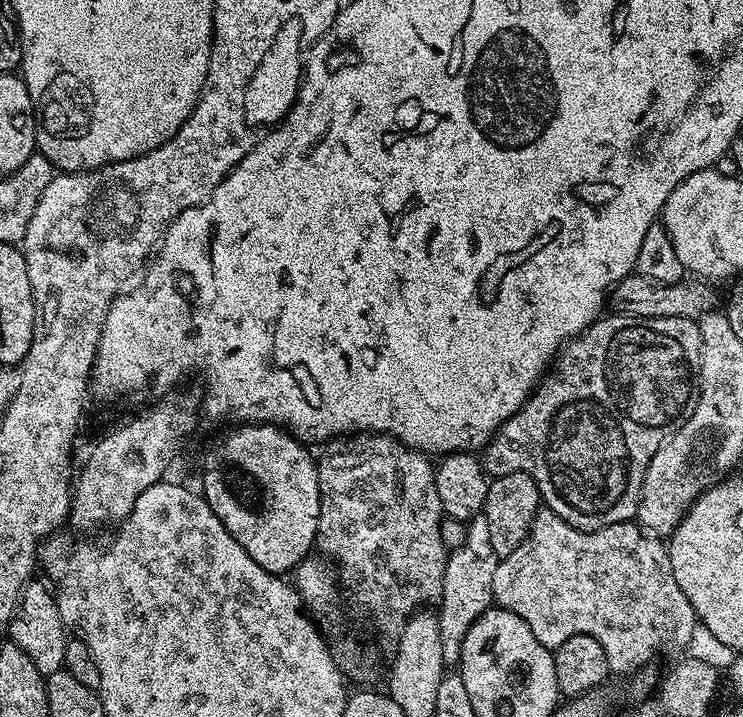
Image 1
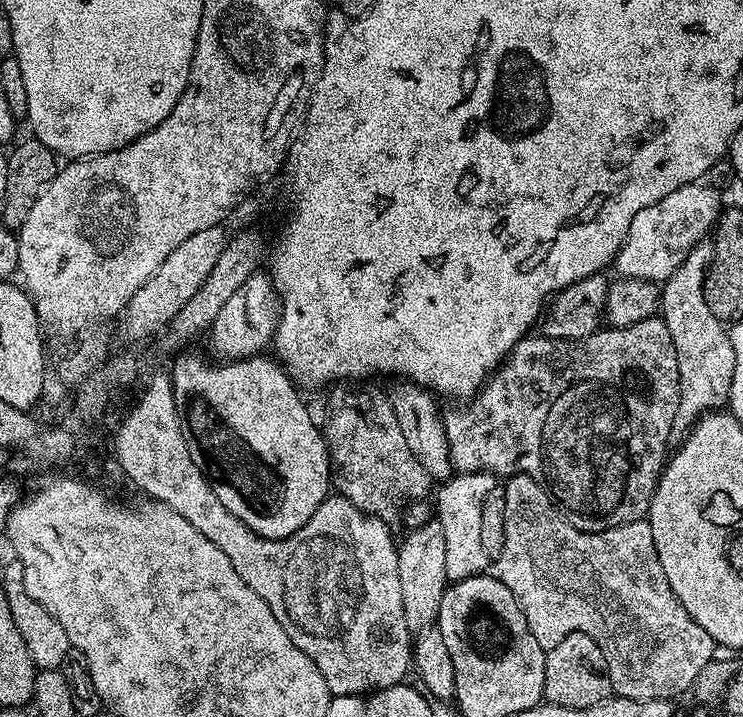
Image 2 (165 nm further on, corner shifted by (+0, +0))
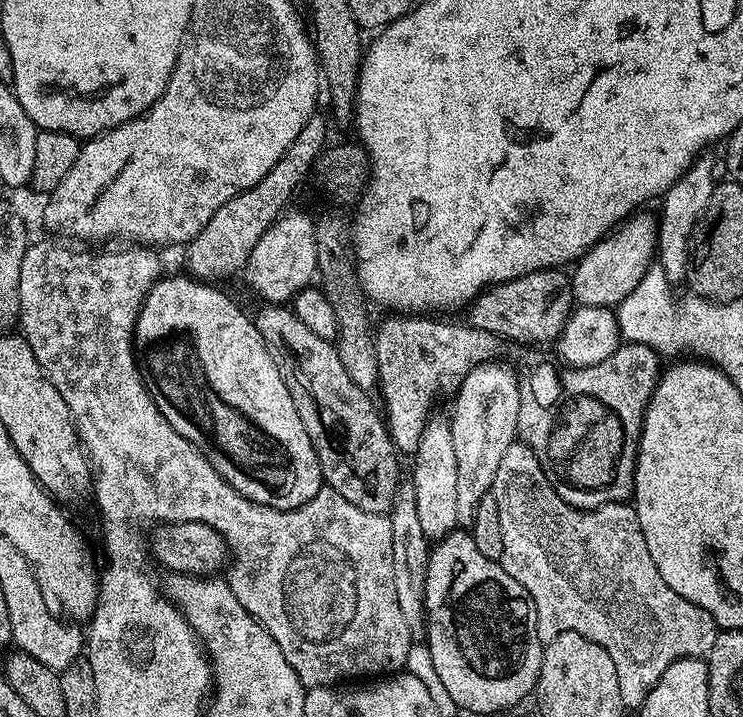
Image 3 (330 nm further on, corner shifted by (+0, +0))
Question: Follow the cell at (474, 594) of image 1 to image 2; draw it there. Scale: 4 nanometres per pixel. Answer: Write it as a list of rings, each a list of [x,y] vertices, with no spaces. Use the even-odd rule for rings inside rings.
[[[462,472],[453,474],[439,485],[434,497],[434,516],[442,526],[446,538],[446,574],[449,581],[465,580],[481,575],[490,561],[482,547],[482,502],[490,490],[498,487],[497,477],[491,472]]]

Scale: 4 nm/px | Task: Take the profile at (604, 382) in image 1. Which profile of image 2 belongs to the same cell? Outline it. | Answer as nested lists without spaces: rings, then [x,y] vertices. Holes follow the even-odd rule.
[[[654,315],[642,322],[634,322],[634,326],[601,327],[600,331],[592,332],[581,340],[552,340],[543,334],[536,335],[529,334],[513,346],[507,360],[488,377],[484,387],[471,397],[467,406],[456,406],[460,408],[452,408],[449,412],[447,409],[443,413],[453,469],[457,473],[491,472],[497,478],[521,474],[534,478],[534,482],[538,482],[546,489],[556,507],[568,517],[571,524],[583,532],[601,532],[614,526],[622,526],[626,522],[645,519],[656,483],[660,481],[660,474],[666,467],[666,457],[670,452],[668,444],[670,445],[672,440],[674,414],[678,410],[680,397],[678,354],[666,322],[659,315]]]

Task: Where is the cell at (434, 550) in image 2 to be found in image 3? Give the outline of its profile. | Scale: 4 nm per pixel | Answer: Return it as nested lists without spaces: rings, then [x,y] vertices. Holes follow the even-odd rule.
[[[439,414],[433,415],[422,430],[420,441],[414,453],[416,461],[412,464],[410,482],[414,486],[414,502],[418,505],[418,522],[428,536],[429,541],[441,540],[457,531],[458,514],[457,487],[458,487],[458,461],[454,455],[454,434],[452,425]]]

